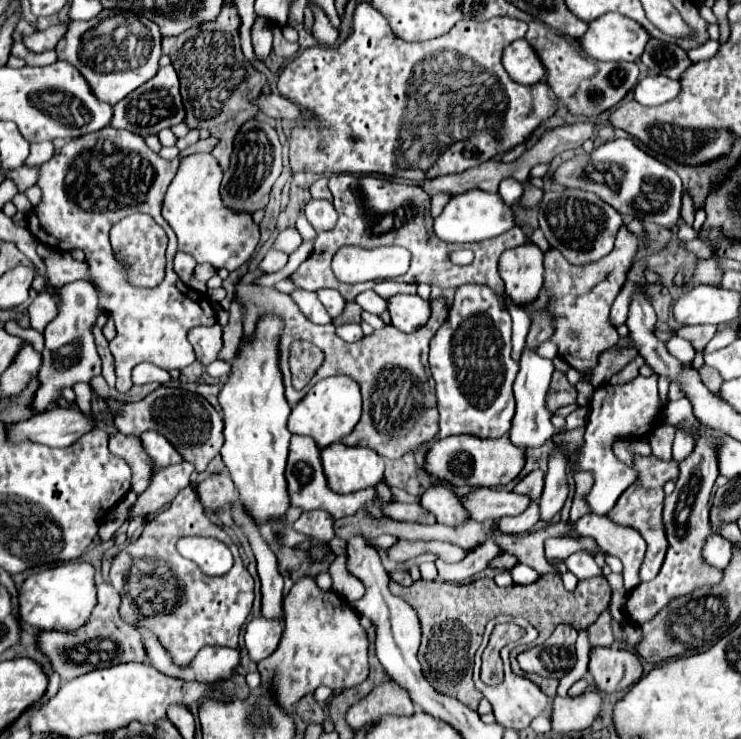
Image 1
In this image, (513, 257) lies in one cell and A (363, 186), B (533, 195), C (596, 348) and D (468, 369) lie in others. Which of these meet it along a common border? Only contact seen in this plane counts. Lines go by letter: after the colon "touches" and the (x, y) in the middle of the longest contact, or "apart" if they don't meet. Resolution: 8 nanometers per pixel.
A: touches (498, 263)
B: apart
C: touches (542, 284)
D: touches (508, 297)

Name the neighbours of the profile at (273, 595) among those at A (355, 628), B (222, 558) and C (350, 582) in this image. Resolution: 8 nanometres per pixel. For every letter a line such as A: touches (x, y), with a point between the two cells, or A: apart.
A: touches (281, 607)
B: apart
C: apart

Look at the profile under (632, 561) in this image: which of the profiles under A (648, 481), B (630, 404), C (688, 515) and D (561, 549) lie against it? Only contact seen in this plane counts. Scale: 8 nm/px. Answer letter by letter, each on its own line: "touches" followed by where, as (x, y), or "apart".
A: touches (641, 536)
B: touches (598, 514)
C: touches (633, 588)
D: touches (592, 537)

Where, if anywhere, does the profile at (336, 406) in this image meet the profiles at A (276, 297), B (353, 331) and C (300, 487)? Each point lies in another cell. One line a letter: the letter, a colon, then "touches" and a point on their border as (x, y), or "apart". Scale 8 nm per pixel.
A: touches (360, 396)
B: apart
C: touches (310, 437)

